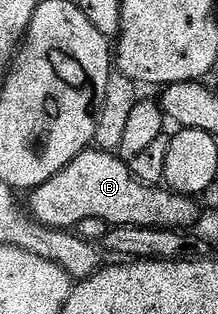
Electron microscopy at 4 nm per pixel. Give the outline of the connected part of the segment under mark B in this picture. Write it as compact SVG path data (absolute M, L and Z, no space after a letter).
M95 146L78 154L78 158L74 158L74 162L70 162L61 172L54 174L50 182L31 189L30 196L32 196L32 208L30 207L32 219L45 224L47 228L61 230L75 229L76 224L83 222L85 218L102 218L102 222L115 227L188 230L193 227L191 224L202 216L202 209L193 197L179 196L177 192L169 192L164 186L151 188L138 182L131 167L121 160L116 152L101 152Z

